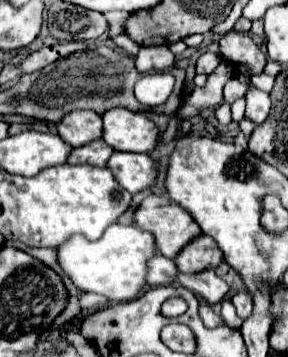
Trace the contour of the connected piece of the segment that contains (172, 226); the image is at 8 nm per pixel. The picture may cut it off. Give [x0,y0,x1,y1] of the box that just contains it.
[133,196,201,258]

